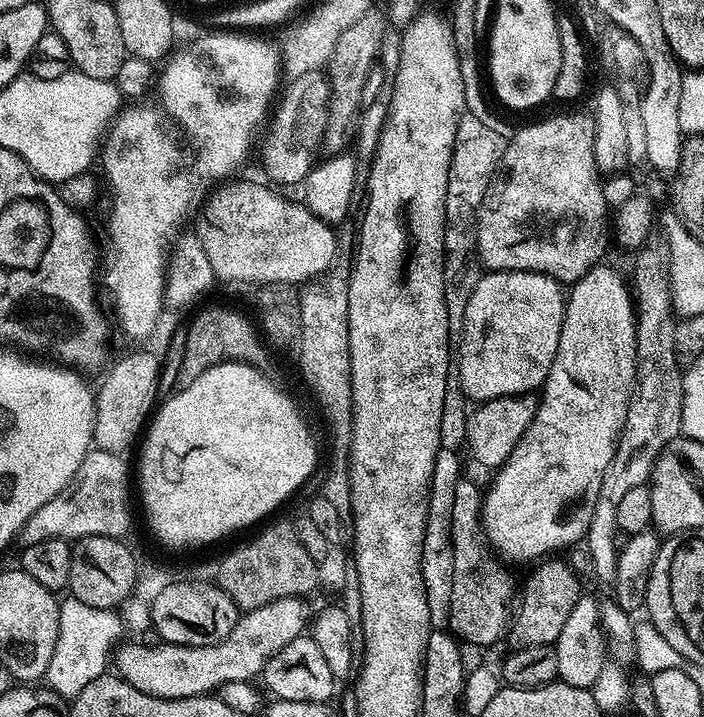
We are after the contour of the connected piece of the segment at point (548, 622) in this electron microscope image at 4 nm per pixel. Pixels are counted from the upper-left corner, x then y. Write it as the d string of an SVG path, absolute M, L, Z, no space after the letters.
M558 558L541 559L533 567L537 568L529 574L524 589L521 592L519 589L518 603L515 605L507 635L507 639L512 640L513 649L529 648L539 644L555 645L566 618L582 595L580 580L576 577L575 570L566 561L554 559Z

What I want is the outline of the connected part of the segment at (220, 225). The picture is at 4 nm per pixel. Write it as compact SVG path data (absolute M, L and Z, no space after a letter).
M242 180L238 184L231 184L224 186L229 188L221 187L211 197L210 203L203 211L204 221L201 222L198 232L202 250L206 250L206 258L210 258L210 266L217 281L237 280L240 284L253 284L253 286L282 282L300 286L318 276L323 276L332 267L332 260L336 257L337 237L333 225L315 216L303 203L295 204L294 201L271 192L276 190L267 183L251 184L248 180Z

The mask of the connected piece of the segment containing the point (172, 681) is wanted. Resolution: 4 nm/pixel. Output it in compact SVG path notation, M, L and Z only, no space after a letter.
M292 596L280 598L278 602L268 602L266 606L258 606L254 610L244 612L237 619L234 630L226 634L226 638L210 646L182 646L181 644L165 644L156 642L153 648L142 648L138 644L128 644L124 649L117 651L114 660L120 663L118 675L130 686L142 690L142 694L150 694L154 698L163 700L177 700L178 698L194 698L215 693L226 682L255 681L263 673L264 667L282 650L282 646L290 646L294 638L305 635L310 624L308 608L303 599Z

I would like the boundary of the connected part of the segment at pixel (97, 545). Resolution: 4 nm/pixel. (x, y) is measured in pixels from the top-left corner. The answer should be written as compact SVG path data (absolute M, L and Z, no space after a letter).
M87 536L72 544L67 591L87 606L119 609L135 586L135 555L115 536Z

